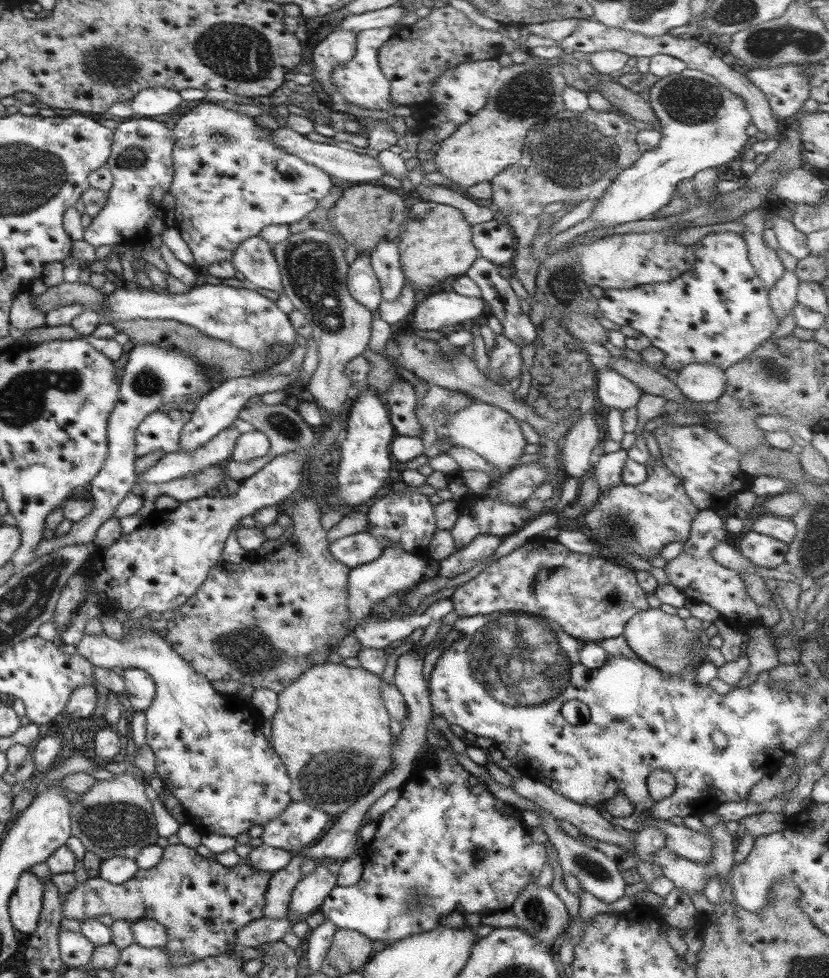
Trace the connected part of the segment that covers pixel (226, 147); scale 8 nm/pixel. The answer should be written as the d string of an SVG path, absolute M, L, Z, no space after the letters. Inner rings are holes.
M199 104L175 121L171 129L174 172L168 192L175 199L174 228L189 247L197 271L212 262L231 259L243 240L258 236L265 226L300 222L332 188L330 177L321 169L281 151L269 139L271 129L259 127L253 117L235 111L229 104Z

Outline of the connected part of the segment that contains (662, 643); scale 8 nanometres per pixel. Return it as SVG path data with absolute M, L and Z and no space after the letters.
M647 608L627 620L620 634L632 652L648 666L665 675L679 673L693 661L696 648L692 648L693 633L685 629L685 623L678 615L670 615L658 608Z

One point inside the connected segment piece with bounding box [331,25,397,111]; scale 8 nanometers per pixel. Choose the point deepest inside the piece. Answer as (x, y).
(360, 81)

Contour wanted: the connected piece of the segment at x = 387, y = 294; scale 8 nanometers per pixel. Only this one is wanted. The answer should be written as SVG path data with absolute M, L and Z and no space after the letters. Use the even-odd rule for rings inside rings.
M380 241L377 247L368 254L368 258L379 280L382 300L392 302L399 296L405 283L401 262L399 262L397 241Z

